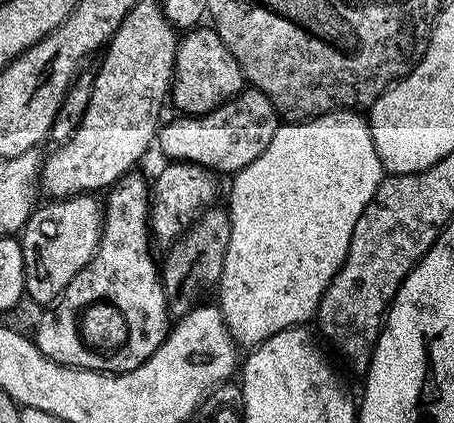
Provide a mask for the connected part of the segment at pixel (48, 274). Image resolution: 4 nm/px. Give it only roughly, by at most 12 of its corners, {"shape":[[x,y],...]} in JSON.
{"shape":[[94,195],[32,211],[19,239],[26,297],[49,306],[95,255]]}

